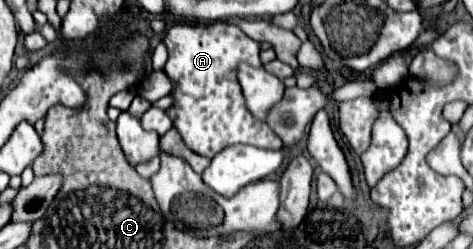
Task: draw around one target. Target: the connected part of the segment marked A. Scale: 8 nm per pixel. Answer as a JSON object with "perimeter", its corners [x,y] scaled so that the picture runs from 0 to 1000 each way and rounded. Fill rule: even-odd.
{"perimeter":[[[457,84],[448,100],[368,100],[351,133],[347,181],[355,197],[347,285],[372,333],[364,373],[372,422],[355,438],[355,462],[406,606],[448,639],[474,590],[499,574],[558,598],[596,590],[596,566],[575,534],[575,518],[558,486],[533,470],[499,317],[499,269],[507,245],[550,261],[550,173],[533,165],[503,100]]]}

